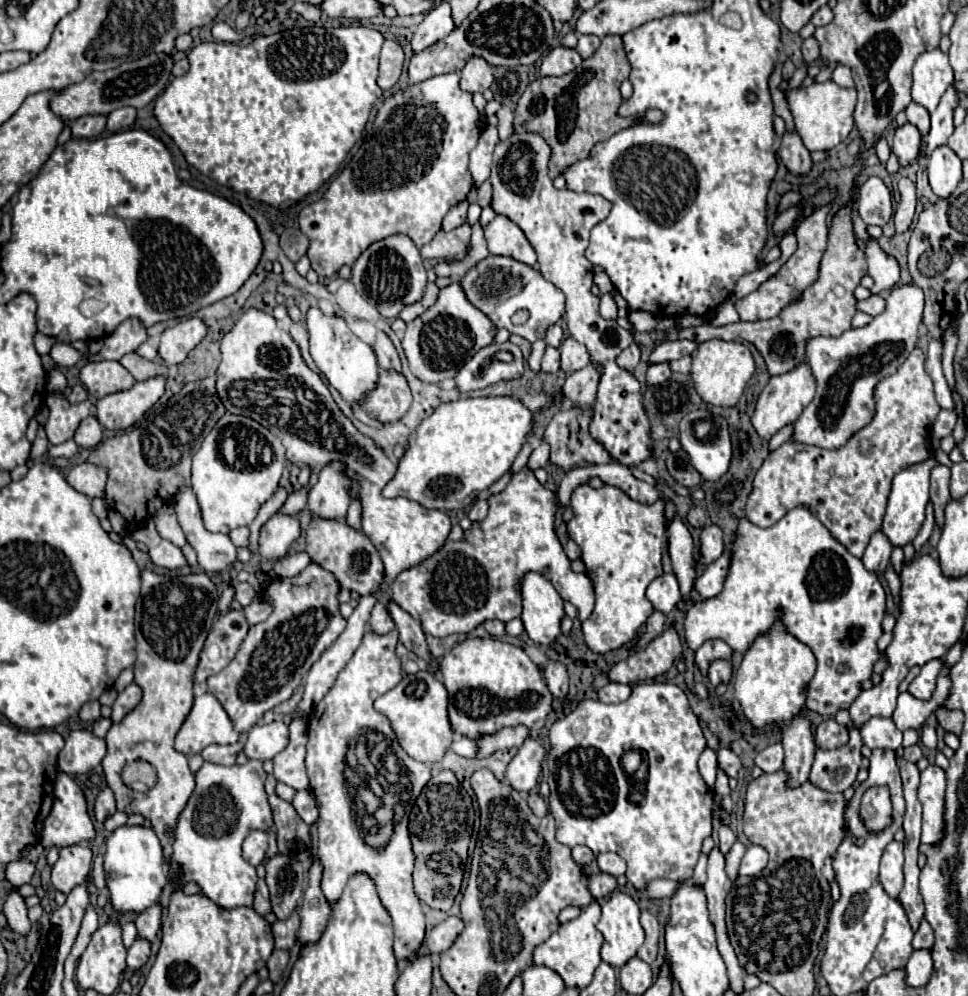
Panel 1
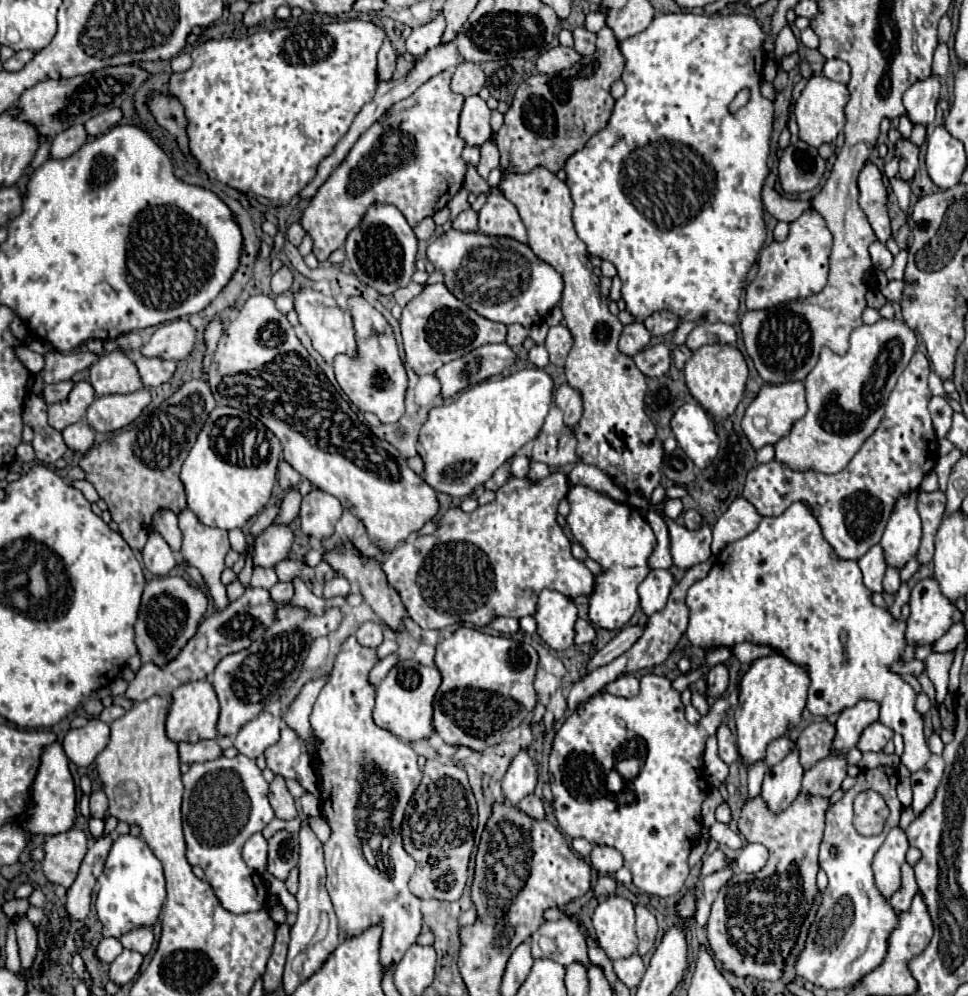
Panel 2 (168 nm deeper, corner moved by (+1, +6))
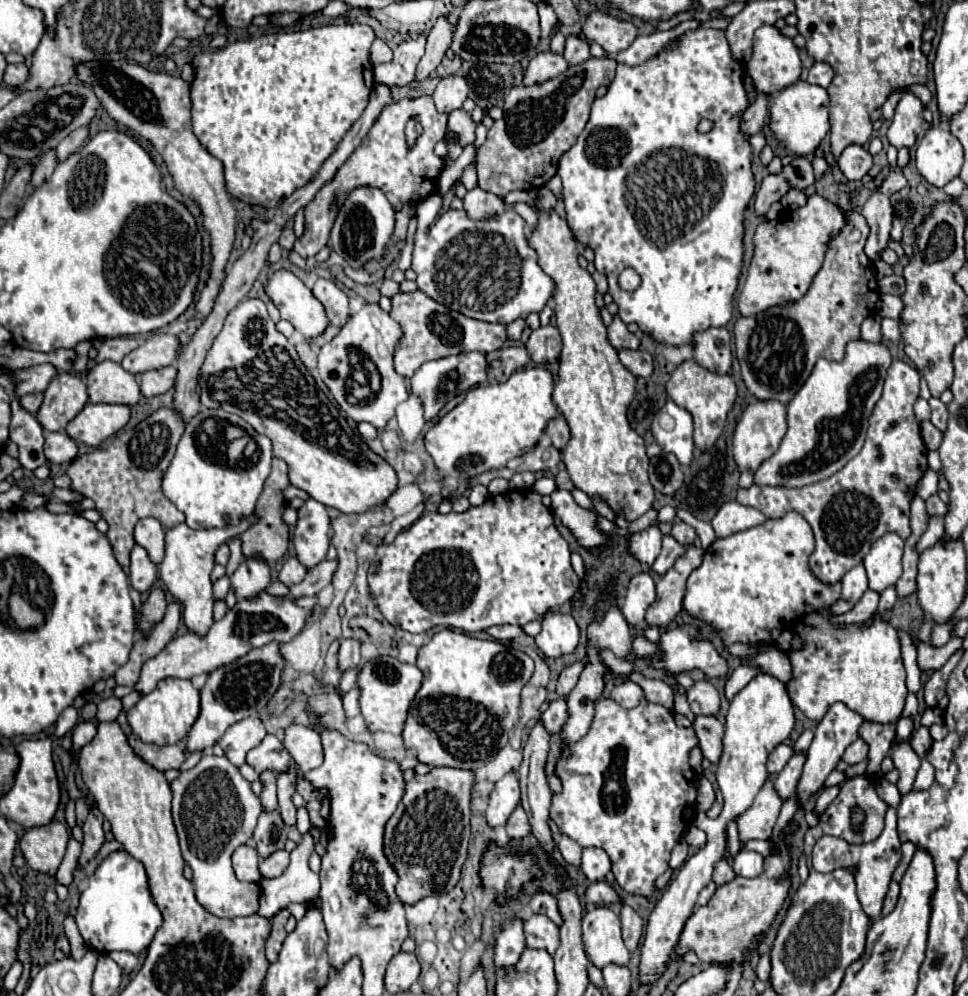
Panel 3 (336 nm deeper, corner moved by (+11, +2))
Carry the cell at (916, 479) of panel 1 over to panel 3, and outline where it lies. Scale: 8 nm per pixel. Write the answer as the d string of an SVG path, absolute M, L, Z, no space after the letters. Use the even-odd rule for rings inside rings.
M895 532L881 536L871 546L871 552L863 558L863 566L869 578L869 590L883 592L885 588L897 582L897 578L903 572L901 556L903 556L903 540Z

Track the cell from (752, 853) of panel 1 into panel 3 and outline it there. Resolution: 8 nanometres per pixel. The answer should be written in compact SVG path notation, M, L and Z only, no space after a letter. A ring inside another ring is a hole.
M741 850L733 860L733 870L743 878L757 878L763 872L763 856L757 852Z

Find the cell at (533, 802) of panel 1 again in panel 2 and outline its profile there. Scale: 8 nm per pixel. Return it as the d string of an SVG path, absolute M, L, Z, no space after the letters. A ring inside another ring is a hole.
M529 794L525 796L521 802L519 802L519 808L529 814L531 818L537 818L537 820L543 820L545 818L545 808L543 808L543 800L535 794Z

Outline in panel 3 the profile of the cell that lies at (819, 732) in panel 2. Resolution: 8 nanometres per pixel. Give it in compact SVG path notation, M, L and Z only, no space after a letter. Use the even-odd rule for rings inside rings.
M793 754L793 758L787 762L787 766L777 774L773 788L777 790L777 794L779 794L781 800L787 800L787 798L793 796L795 786L797 786L799 778L801 778L803 762L805 762L803 754Z

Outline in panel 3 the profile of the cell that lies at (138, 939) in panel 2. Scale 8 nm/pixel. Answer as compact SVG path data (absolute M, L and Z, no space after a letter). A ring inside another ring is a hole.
M111 952L109 956L119 964L119 968L121 968L123 974L129 974L129 972L139 964L137 956L133 956L133 954L129 954L129 952Z

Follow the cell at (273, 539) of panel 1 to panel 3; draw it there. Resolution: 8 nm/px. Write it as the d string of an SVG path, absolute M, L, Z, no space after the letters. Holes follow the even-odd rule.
M247 558L239 564L235 574L231 576L231 588L241 598L255 598L259 592L263 592L271 584L269 566L261 558Z

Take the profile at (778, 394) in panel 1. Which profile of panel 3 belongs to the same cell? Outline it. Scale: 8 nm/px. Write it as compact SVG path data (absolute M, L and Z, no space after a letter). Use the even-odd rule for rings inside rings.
M767 400L767 402L753 402L745 408L741 420L737 422L735 434L733 434L733 458L737 462L739 472L751 470L755 472L761 462L765 462L767 458L771 458L779 446L779 442L783 440L787 432L787 416L785 416L785 406L777 400Z

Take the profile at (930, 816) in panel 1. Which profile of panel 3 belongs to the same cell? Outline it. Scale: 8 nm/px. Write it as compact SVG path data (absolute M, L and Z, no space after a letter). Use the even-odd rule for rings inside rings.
M921 760L921 768L917 772L917 778L915 778L915 790L927 790L931 784L933 784L933 778L935 776L935 768L929 764L929 760Z

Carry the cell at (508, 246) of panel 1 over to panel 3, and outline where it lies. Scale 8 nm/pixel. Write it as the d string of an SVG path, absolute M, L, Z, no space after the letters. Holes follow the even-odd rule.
M475 186L473 190L467 190L465 198L465 212L469 214L469 218L479 220L479 218L489 218L493 214L499 214L505 210L505 204L501 198L497 198L495 194L489 194L485 190L481 190L479 186Z

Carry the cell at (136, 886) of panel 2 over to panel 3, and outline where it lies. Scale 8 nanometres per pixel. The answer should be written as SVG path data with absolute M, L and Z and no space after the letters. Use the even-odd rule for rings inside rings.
M125 850L111 852L93 872L93 876L89 876L89 886L85 892L81 892L75 920L85 944L91 950L97 950L99 954L119 950L137 956L147 950L155 938L155 932L163 924L161 912L151 898L143 864Z

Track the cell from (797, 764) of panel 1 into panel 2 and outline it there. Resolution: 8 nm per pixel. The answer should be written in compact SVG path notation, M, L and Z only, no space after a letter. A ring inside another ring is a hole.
M793 744L791 752L783 762L769 768L763 780L763 798L773 812L785 810L801 792L803 766L799 766L799 748Z

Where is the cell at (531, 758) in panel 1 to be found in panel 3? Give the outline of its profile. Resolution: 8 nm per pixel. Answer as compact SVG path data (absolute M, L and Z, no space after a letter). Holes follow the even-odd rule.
M509 772L505 774L493 788L491 792L491 800L485 812L485 820L491 828L503 826L507 822L507 818L511 816L511 812L519 806L521 802L521 792L517 786L517 774Z

